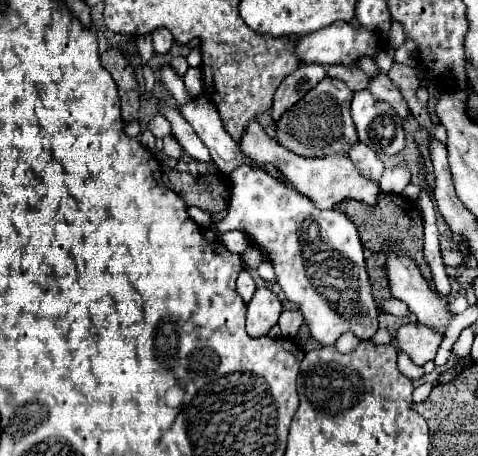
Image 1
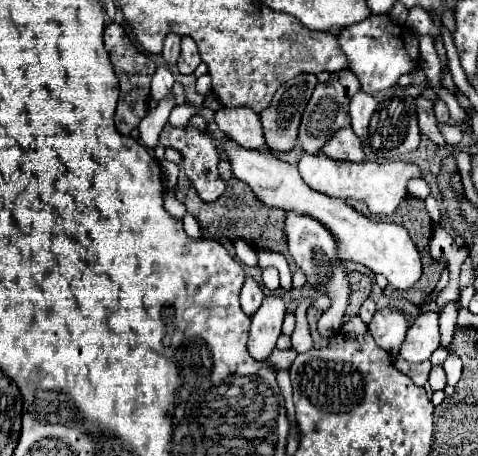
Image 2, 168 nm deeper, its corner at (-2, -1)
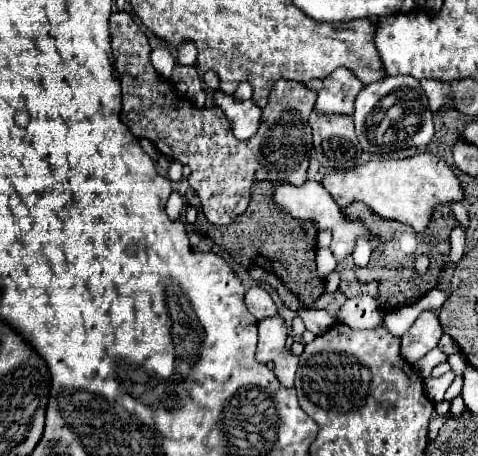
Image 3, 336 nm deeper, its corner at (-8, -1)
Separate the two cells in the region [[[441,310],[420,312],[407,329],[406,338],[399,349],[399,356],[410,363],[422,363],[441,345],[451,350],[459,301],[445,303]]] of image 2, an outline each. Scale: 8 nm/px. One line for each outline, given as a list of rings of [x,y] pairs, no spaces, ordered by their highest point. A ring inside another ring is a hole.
[[[449,301],[439,311],[439,331],[441,334],[441,345],[448,351],[451,350],[452,340],[455,337],[455,325],[459,313],[459,301]]]
[[[420,312],[407,329],[406,338],[399,349],[399,356],[410,363],[422,363],[441,346],[439,313]]]

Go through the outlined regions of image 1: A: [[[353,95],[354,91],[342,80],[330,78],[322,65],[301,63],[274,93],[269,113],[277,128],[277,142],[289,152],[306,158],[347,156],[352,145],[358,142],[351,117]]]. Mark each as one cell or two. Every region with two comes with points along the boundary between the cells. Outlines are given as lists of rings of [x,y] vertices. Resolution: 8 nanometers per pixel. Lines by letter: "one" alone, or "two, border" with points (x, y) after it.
A: two, border (326, 74), (301, 98), (275, 121)

